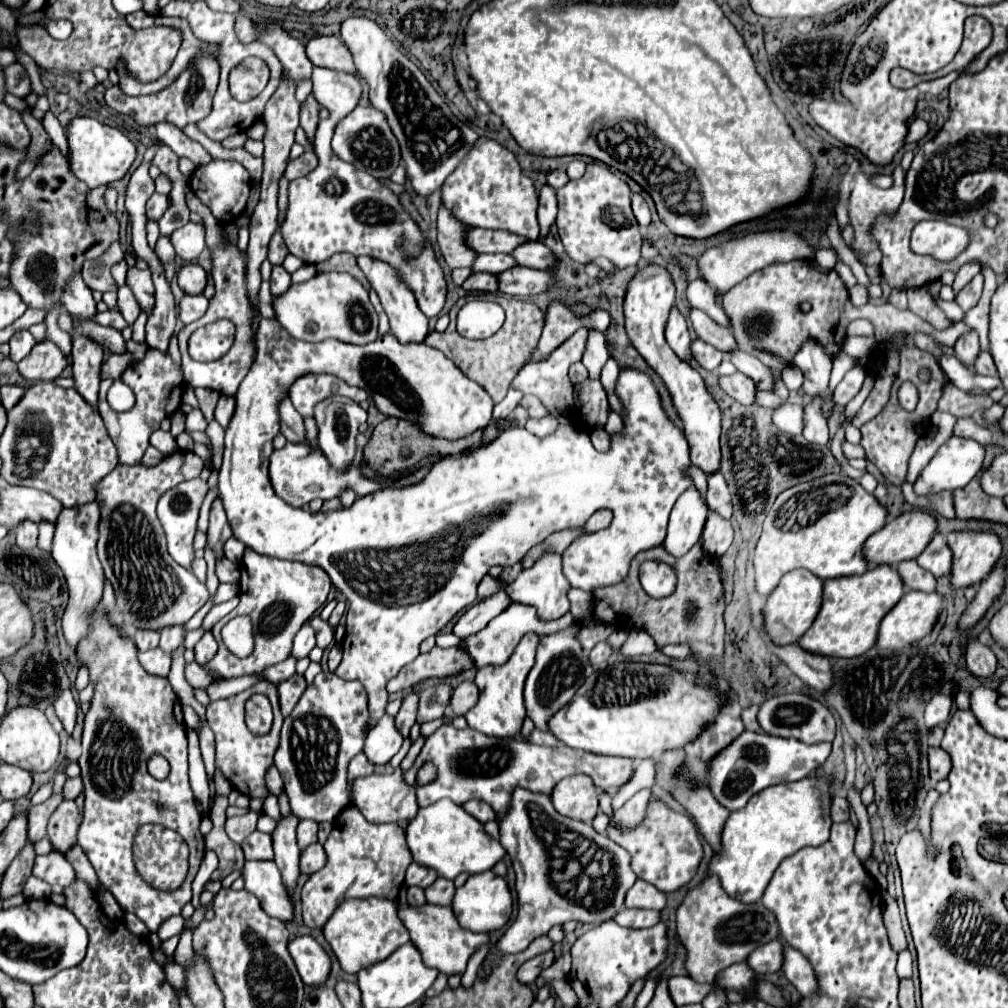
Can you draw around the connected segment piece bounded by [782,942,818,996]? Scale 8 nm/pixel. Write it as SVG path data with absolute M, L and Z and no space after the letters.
M784 942L784 970L782 972L802 996L810 996L818 986L810 962L788 942Z

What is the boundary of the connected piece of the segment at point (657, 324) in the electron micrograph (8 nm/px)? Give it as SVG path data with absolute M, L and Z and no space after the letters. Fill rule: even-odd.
M646 266L642 268L628 284L626 300L624 300L624 314L626 314L626 332L632 340L638 354L646 360L646 364L660 376L664 386L672 396L672 406L682 420L684 434L688 436L692 464L702 468L706 474L712 474L720 466L720 408L708 394L704 380L700 378L698 370L690 364L682 362L674 352L668 348L664 338L664 328L668 320L668 312L674 306L674 284L666 268L662 266Z

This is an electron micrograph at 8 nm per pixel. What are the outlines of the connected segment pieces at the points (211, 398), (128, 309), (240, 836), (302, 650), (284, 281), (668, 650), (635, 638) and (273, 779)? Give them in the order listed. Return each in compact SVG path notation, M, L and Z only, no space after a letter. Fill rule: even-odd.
M196 388L194 394L196 394L196 398L198 398L200 410L204 412L206 420L210 422L210 420L212 420L212 414L214 414L214 408L216 408L216 402L218 402L218 398L220 398L220 394L216 394L216 392L208 390L208 388Z
M126 288L118 290L118 310L120 310L120 314L124 316L124 320L128 324L132 324L138 318L138 314L140 314L140 306L136 304L136 298Z
M248 812L246 816L234 816L226 820L226 834L232 842L240 844L248 834L252 834L256 830L256 820L258 814L256 812Z
M306 622L300 632L294 638L294 648L292 648L292 656L294 658L304 658L310 654L310 650L316 646L316 638L314 638L314 628Z
M274 266L274 268L272 268L270 286L272 286L272 294L274 294L274 296L282 296L282 294L288 292L288 288L292 286L290 274L288 274L282 266Z
M672 644L672 646L664 646L660 652L662 652L662 654L666 654L668 658L684 660L684 658L688 656L688 646L684 646L684 644Z
M632 630L628 640L622 644L620 654L624 654L626 658L634 658L634 656L642 656L642 654L652 654L656 650L658 650L656 642L652 640L652 636L648 636L648 632Z
M272 764L272 768L268 768L266 786L268 786L268 790L270 790L270 792L274 792L276 796L278 796L278 794L280 794L280 790L282 790L282 778L280 778L280 772L274 768L274 764Z

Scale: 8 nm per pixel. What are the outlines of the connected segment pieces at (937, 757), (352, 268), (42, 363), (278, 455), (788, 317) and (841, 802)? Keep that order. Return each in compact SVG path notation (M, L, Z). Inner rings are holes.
M930 748L928 760L930 760L930 778L932 778L932 782L940 782L940 780L948 778L952 762L950 762L950 756L942 748Z
M336 254L336 256L332 256L330 260L326 260L324 264L318 264L316 266L318 268L318 272L348 272L350 276L354 276L362 286L370 286L368 284L368 280L366 280L366 276L362 274L362 270L358 268L358 264L356 264L356 258L352 256L352 254Z
M50 340L38 342L32 352L18 362L18 370L26 380L56 380L66 366L66 356Z
M286 442L284 448L280 450L274 450L272 452L272 458L270 458L270 480L272 480L272 486L276 488L276 496L286 500L286 504L294 506L294 508L302 508L306 506L310 500L314 498L322 498L322 500L332 500L332 498L338 498L344 490L354 490L356 492L356 498L364 496L364 494L372 494L376 490L382 490L382 488L402 488L402 486L408 486L408 484L416 484L420 482L432 468L434 462L428 462L426 466L406 474L406 476L400 476L400 478L394 478L394 480L380 480L380 478L368 478L364 472L362 472L362 464L358 460L352 460L352 464L348 464L348 468L344 468L342 472L332 468L328 464L328 458L320 452L320 448L312 442Z
M816 260L778 262L754 272L724 294L722 308L730 318L736 350L772 352L788 364L792 364L792 354L798 352L804 340L816 340L834 358L842 350L848 324L864 316L860 308L852 306L836 270L826 270ZM802 302L810 302L814 314L800 312Z
M836 796L832 800L832 820L834 822L848 822L850 820L850 804L846 798Z

